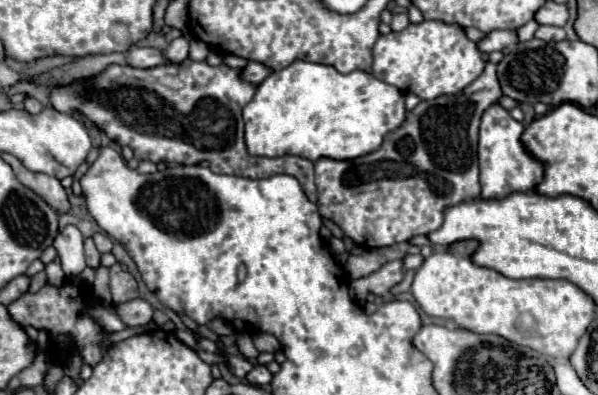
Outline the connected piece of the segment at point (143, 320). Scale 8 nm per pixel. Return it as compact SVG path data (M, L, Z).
M132 299L132 301L126 301L126 303L114 303L114 309L116 309L120 321L124 325L128 325L128 327L148 325L152 321L152 313L154 313L150 303L146 303L144 299Z

